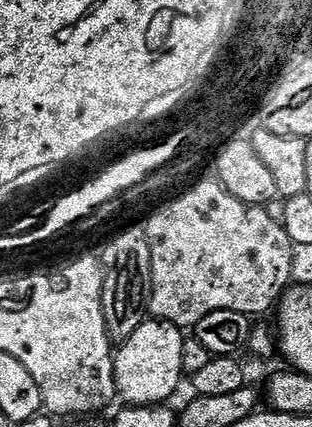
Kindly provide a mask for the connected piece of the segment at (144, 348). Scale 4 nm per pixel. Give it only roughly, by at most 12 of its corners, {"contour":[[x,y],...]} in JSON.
{"contour":[[148,318],[115,352],[131,406],[159,406],[185,380],[184,333]]}

